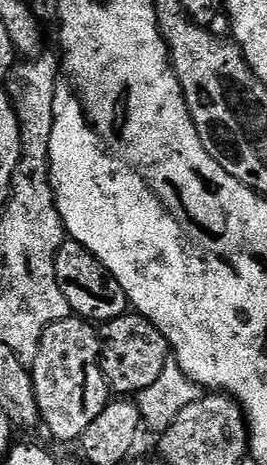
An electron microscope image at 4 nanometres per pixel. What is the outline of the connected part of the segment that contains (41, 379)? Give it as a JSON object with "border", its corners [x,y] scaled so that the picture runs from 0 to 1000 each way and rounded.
{"border":[[[262,682],[195,695],[146,733],[146,759],[116,783],[116,804],[154,910],[228,953],[300,946],[311,923],[326,923],[326,914],[341,914],[341,905],[356,905],[356,897],[371,897],[416,865],[408,822],[378,791],[378,725],[367,705],[326,686]]]}

